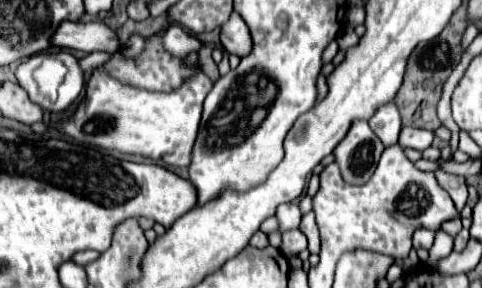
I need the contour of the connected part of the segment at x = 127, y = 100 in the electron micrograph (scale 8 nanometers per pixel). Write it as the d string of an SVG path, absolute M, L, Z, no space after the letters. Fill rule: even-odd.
M197 51L187 55L185 63L197 73L187 77L179 89L169 93L125 85L111 77L103 67L95 69L95 75L87 83L85 99L79 103L75 113L61 123L61 131L85 145L143 155L171 167L189 167L203 101L213 87L213 81L199 69L197 61Z

